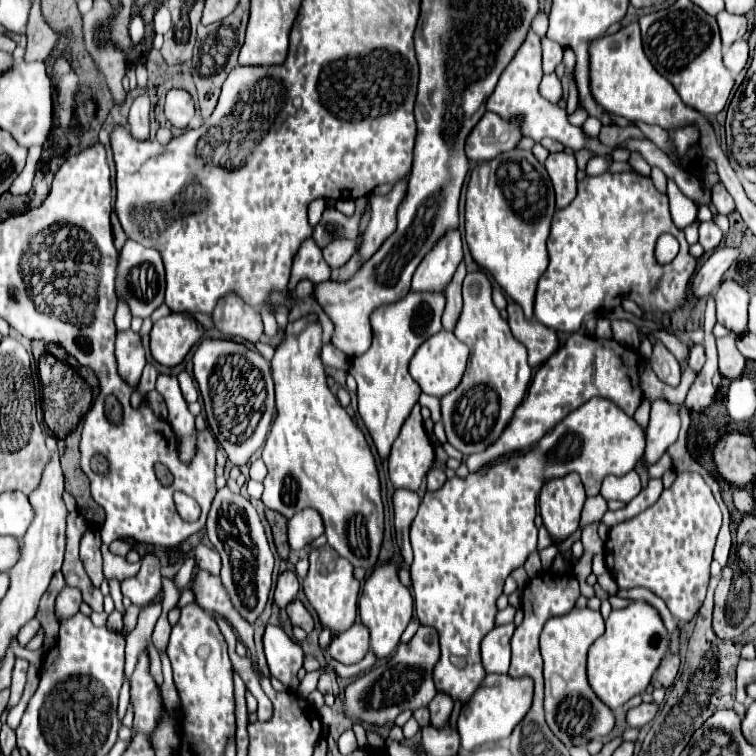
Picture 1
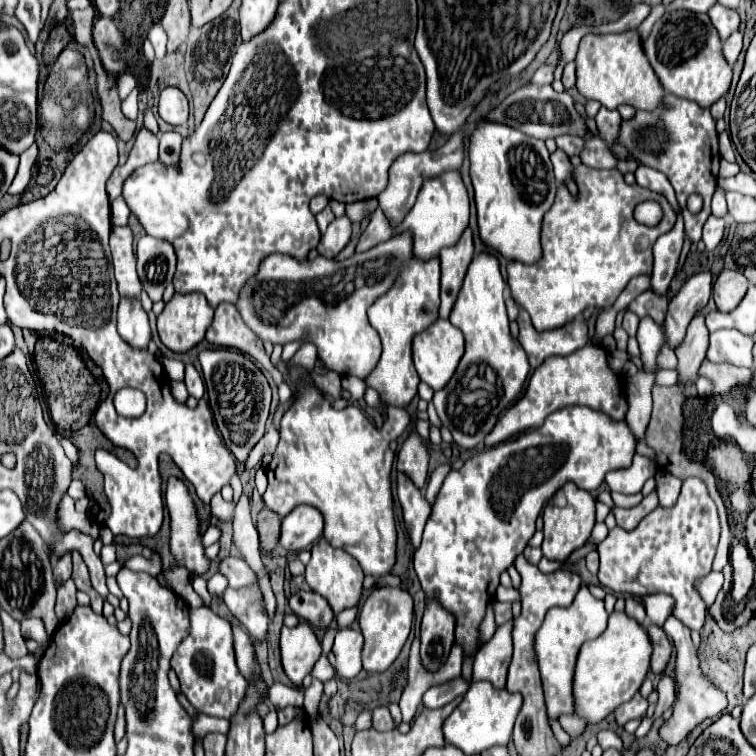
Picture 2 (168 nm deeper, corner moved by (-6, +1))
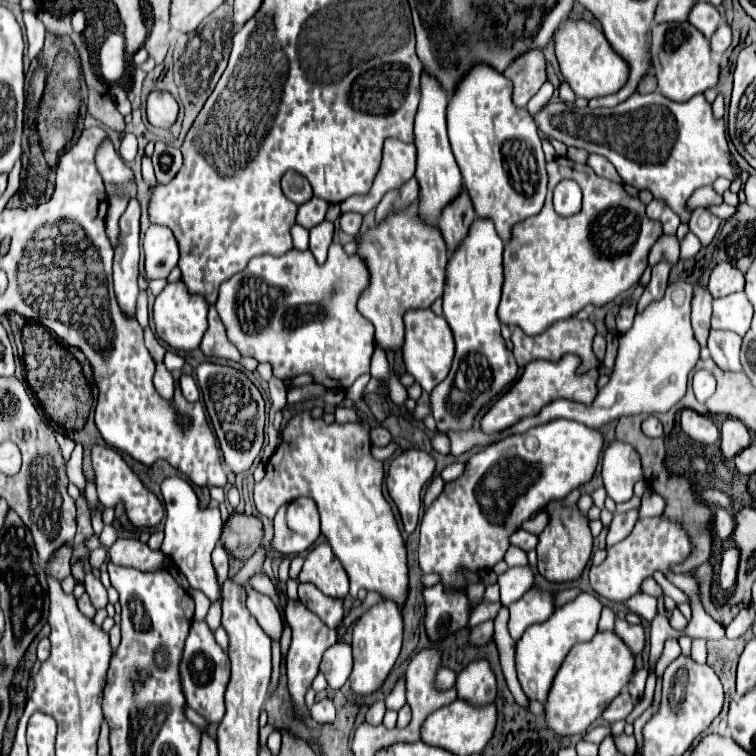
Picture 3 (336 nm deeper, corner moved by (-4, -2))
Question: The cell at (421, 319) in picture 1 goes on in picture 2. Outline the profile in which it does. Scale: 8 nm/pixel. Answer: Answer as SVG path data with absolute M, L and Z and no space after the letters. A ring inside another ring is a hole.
M414 257L408 265L404 265L396 285L368 309L370 325L378 331L382 339L382 355L376 367L364 377L364 383L378 391L380 401L386 409L388 407L406 409L416 397L420 377L412 363L412 339L414 335L426 331L432 323L438 321L438 307L440 307L440 263L438 259L422 263Z

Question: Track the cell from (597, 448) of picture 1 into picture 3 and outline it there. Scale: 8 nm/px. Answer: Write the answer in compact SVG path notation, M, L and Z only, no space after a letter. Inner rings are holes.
M552 420L538 428L532 428L530 432L508 436L498 444L486 446L468 460L466 472L458 480L448 482L442 494L426 510L420 524L420 548L418 548L420 568L426 574L438 572L442 576L442 584L446 586L464 588L466 580L458 574L460 566L478 572L484 568L492 568L496 562L500 562L504 558L506 548L510 546L508 536L516 532L524 520L544 510L548 502L566 498L570 490L586 484L592 478L602 448L604 448L602 434L574 420Z

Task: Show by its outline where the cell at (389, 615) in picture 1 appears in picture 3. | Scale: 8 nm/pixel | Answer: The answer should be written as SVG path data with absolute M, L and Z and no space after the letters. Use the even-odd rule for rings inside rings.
M378 602L364 612L352 628L352 656L354 668L350 672L350 690L358 696L368 696L382 688L388 674L392 672L396 658L402 648L402 614L394 602Z

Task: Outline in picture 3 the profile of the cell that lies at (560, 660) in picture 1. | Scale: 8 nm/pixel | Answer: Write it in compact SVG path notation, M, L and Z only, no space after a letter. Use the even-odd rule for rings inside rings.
M582 592L574 600L570 600L562 608L558 608L542 624L532 624L530 628L526 628L522 638L516 642L516 672L518 672L522 690L530 700L538 700L538 702L546 700L546 692L550 690L550 684L552 684L562 660L570 652L570 648L578 642L592 640L592 636L596 634L600 612L602 612L600 600L592 594Z

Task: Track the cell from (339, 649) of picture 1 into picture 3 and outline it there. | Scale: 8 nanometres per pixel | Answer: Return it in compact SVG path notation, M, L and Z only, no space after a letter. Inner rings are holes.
M344 640L330 646L320 662L320 672L324 674L330 688L342 688L350 676L352 666L352 648Z

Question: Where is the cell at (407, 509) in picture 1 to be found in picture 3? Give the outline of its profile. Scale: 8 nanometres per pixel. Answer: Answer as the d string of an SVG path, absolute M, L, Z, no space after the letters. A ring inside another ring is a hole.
M410 448L390 462L386 488L404 522L404 530L412 534L420 522L422 492L436 470L434 458L418 448Z

